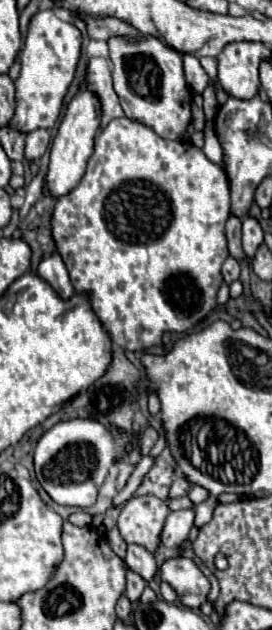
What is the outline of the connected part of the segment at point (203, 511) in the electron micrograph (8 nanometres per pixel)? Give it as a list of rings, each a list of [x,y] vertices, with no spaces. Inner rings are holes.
[[[213,496],[209,500],[205,500],[203,504],[195,506],[195,526],[197,528],[201,528],[203,524],[207,524],[211,520],[215,506],[217,506],[217,498],[213,498]]]

